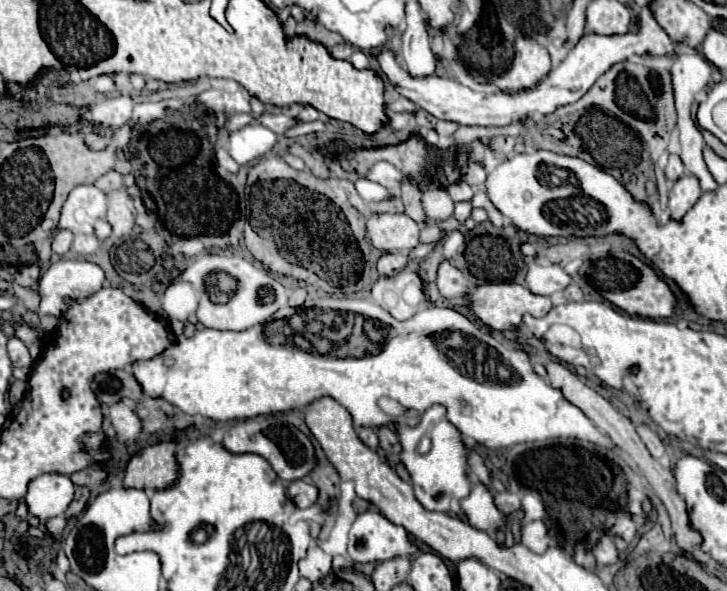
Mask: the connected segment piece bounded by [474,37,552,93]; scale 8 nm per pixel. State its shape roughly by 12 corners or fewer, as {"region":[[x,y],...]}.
{"region":[[516,39],[516,57],[496,77],[474,73],[506,93],[536,87],[550,71],[548,51]]}

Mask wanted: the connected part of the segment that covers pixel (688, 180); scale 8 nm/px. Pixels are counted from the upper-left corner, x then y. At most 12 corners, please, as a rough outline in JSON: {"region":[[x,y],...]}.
{"region":[[694,175],[672,183],[668,207],[672,219],[694,207],[702,189]]}

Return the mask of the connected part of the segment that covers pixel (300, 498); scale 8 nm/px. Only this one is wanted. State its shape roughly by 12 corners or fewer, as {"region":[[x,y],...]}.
{"region":[[298,479],[288,495],[298,509],[308,509],[318,499],[318,487]]}

